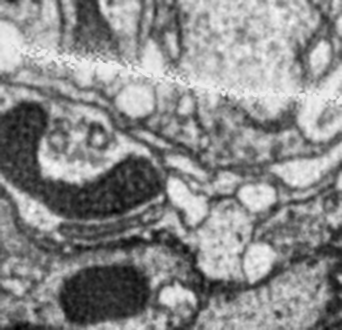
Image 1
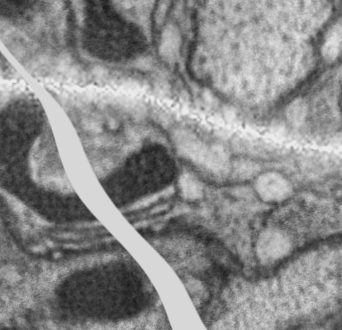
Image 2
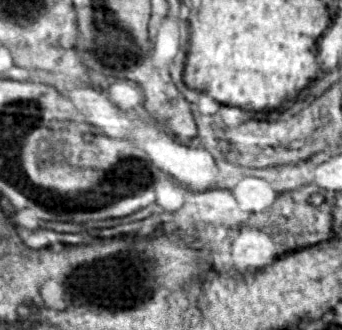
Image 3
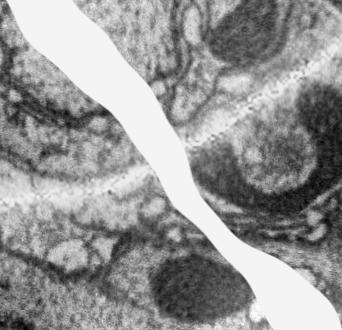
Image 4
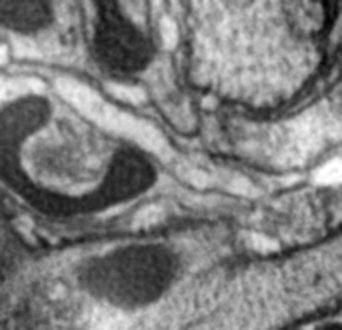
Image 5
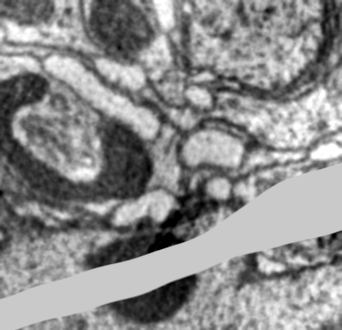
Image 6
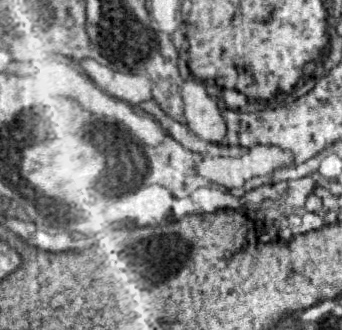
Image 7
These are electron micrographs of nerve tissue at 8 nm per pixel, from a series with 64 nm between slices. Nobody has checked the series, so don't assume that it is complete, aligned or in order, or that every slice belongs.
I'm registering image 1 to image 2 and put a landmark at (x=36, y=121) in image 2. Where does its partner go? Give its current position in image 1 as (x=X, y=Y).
(x=41, y=120)

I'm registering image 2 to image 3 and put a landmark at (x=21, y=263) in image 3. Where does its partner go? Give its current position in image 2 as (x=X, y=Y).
(x=19, y=271)

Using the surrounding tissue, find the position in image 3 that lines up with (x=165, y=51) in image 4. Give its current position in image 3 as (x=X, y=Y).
(x=200, y=67)

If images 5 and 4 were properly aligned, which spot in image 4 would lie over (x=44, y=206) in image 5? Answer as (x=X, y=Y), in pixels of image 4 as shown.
(x=295, y=205)

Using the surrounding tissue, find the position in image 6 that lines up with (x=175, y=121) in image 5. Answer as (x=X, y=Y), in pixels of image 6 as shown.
(x=169, y=98)

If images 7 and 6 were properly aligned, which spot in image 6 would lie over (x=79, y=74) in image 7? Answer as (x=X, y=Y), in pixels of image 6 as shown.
(x=78, y=62)

